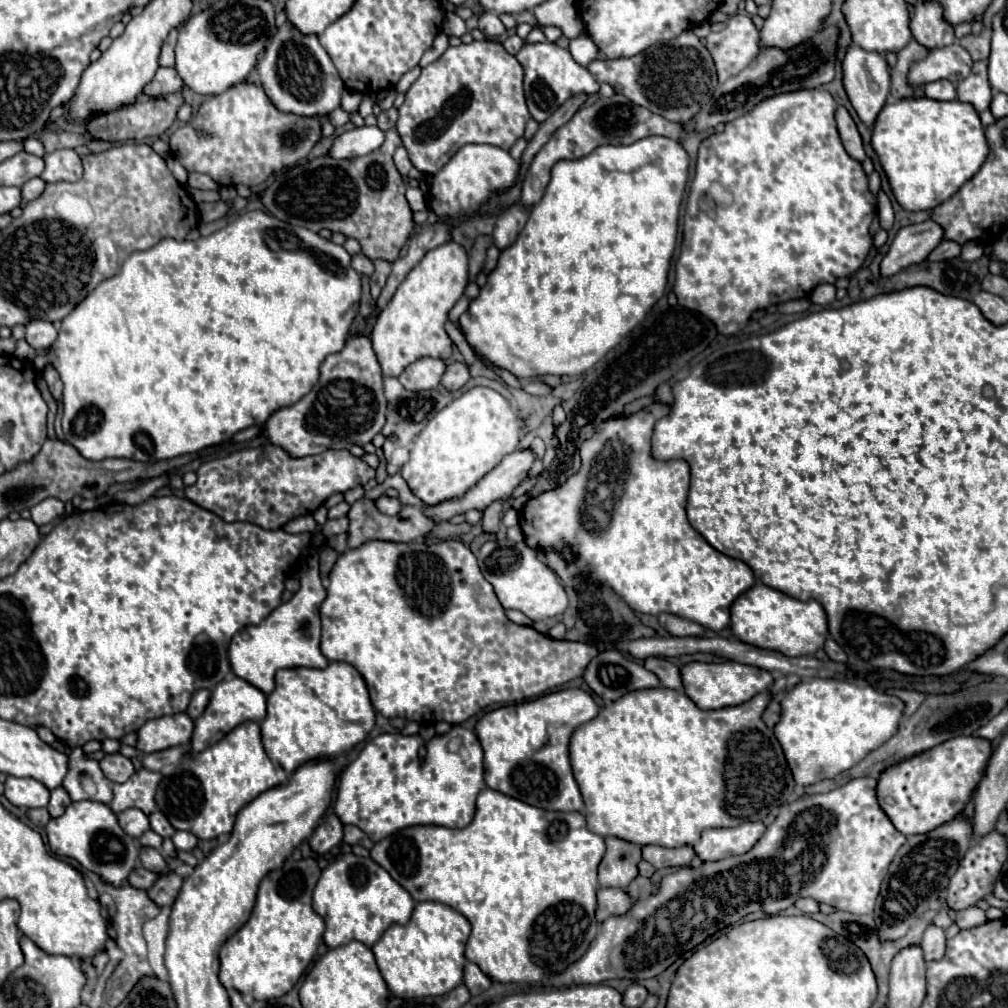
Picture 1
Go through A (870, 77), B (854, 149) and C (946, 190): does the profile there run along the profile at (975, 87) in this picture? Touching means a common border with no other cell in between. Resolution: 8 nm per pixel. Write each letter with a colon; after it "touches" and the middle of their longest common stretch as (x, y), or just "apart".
A: apart
B: apart
C: touches (968, 104)

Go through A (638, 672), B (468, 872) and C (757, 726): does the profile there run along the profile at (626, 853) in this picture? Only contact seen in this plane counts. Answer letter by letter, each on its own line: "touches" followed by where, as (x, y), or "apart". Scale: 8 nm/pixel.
A: apart
B: touches (600, 861)
C: touches (623, 840)

